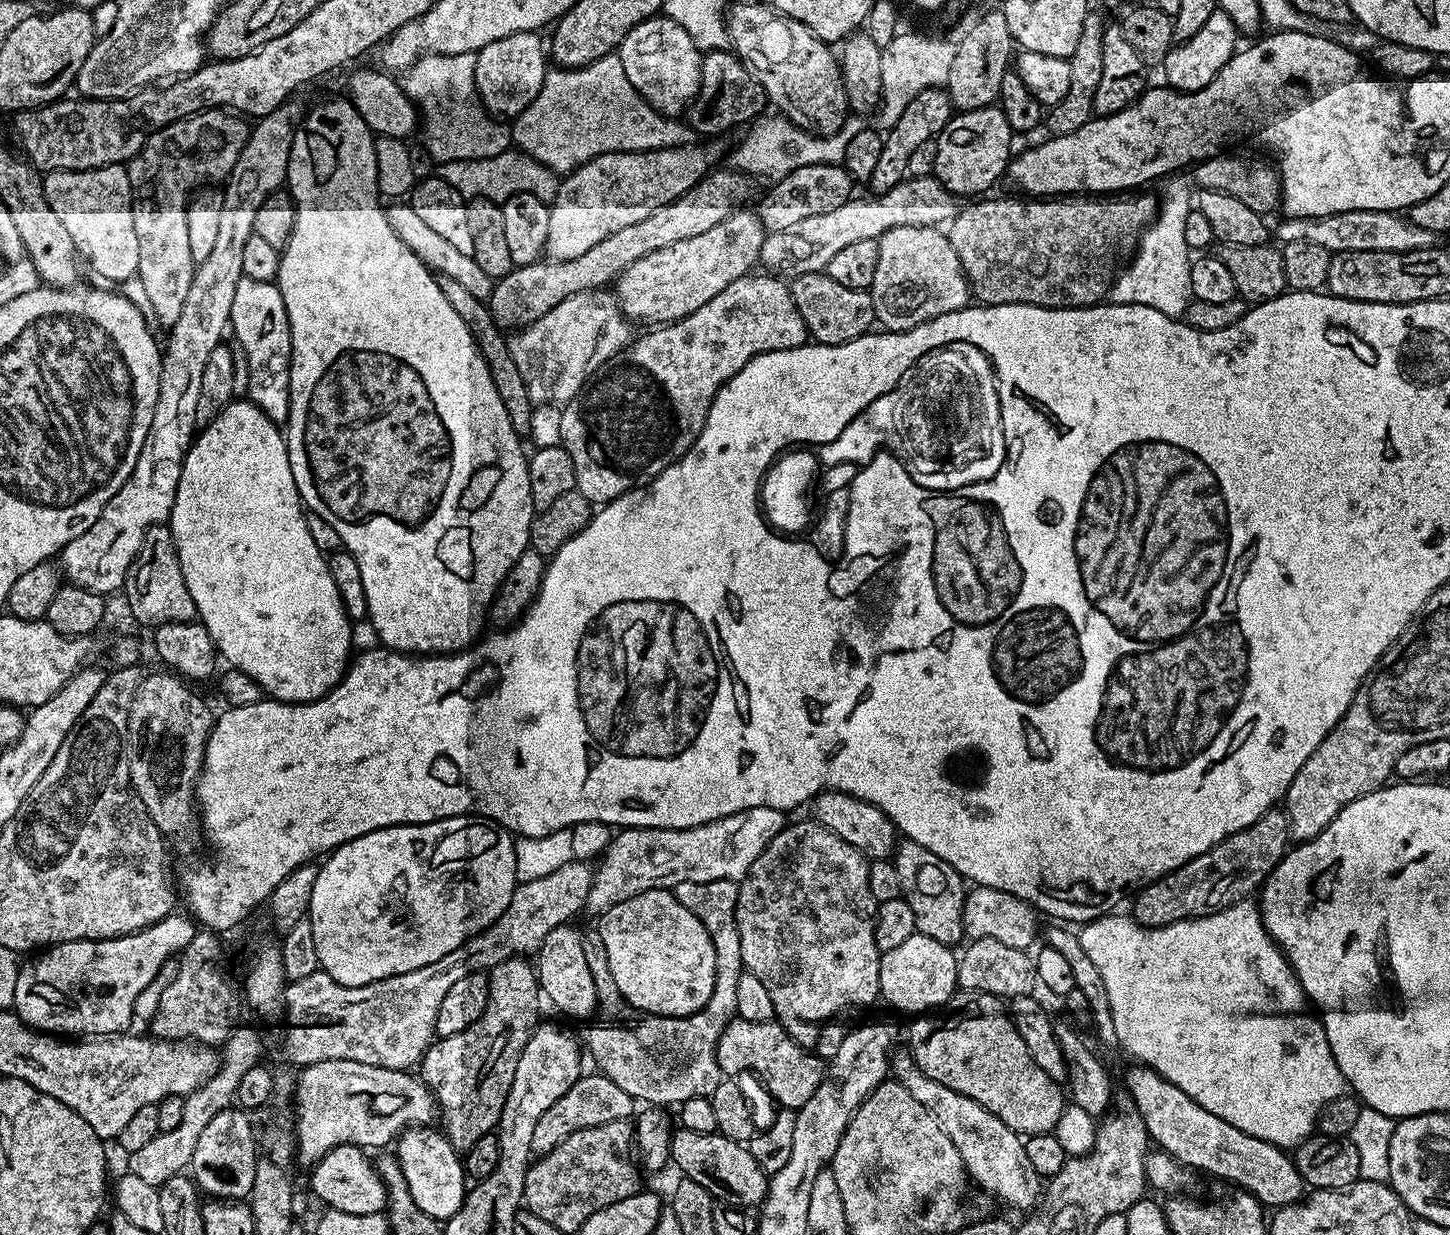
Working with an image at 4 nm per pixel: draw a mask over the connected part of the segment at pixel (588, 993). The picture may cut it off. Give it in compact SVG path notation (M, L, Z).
M571 923L558 926L546 934L544 943L534 956L534 967L543 995L560 1012L569 1012L576 1020L584 1020L598 1008L596 990L592 987L592 971L584 962L584 932L572 929Z

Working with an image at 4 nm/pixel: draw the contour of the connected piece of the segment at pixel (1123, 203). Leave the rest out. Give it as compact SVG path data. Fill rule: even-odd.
M1128 190L1123 194L1068 194L1063 198L1020 198L1024 200L984 200L988 198L980 198L972 204L968 209L957 211L954 219L950 222L950 227L947 229L947 236L949 241L953 244L954 250L957 251L957 256L961 260L961 269L966 274L968 279L968 286L973 297L976 296L981 305L987 306L989 304L1033 304L1039 308L1090 308L1093 304L1101 303L1111 293L1112 283L1115 282L1118 273L1121 271L1122 265L1135 253L1137 244L1140 243L1140 237L1143 236L1146 229L1151 226L1152 221L1156 219L1156 213L1158 211L1157 197L1152 197L1148 190Z

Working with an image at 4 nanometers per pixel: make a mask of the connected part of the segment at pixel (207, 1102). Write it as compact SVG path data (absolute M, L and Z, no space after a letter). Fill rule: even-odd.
M237 1026L224 1041L218 1071L198 1091L191 1092L185 1099L181 1125L169 1132L159 1132L145 1148L131 1153L127 1157L127 1171L138 1174L138 1178L159 1188L162 1182L166 1182L166 1178L181 1175L191 1165L194 1150L198 1150L198 1137L202 1135L202 1130L206 1130L210 1118L214 1118L214 1114L233 1103L238 1082L242 1082L242 1074L246 1074L246 1070L250 1070L255 1064L261 1063L260 1036L254 1029L244 1027Z

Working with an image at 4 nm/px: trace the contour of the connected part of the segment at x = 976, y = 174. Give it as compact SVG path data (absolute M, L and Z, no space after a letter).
M991 106L953 115L947 126L935 137L937 162L935 177L943 188L957 198L976 198L992 188L1008 171L1013 155L1014 131L1008 125L1000 106Z

